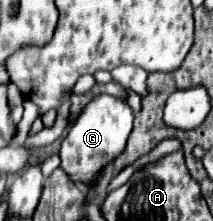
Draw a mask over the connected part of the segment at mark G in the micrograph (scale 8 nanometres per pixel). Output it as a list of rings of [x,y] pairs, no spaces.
[[[100,94],[92,102],[86,104],[86,108],[80,112],[76,122],[70,126],[68,136],[64,138],[62,148],[60,148],[62,170],[68,174],[68,178],[74,184],[82,186],[88,202],[100,200],[98,192],[94,192],[94,184],[98,176],[102,174],[104,166],[108,166],[114,158],[118,158],[124,152],[128,134],[132,130],[132,120],[134,120],[134,114],[126,102],[114,96]]]

